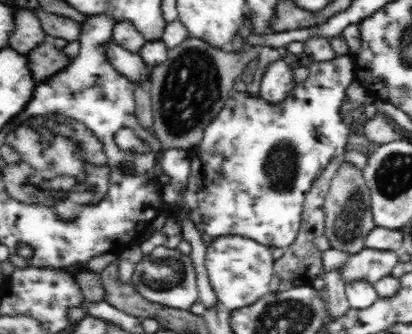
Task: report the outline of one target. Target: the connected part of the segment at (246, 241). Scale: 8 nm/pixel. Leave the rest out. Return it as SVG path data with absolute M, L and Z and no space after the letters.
M223 233L210 240L204 263L218 302L231 312L253 304L272 289L275 262L268 245L239 233Z

